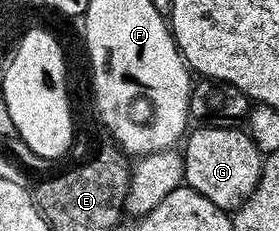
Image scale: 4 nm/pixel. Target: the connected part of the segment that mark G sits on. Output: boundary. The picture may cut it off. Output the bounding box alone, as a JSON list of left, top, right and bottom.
[184,127,263,213]

